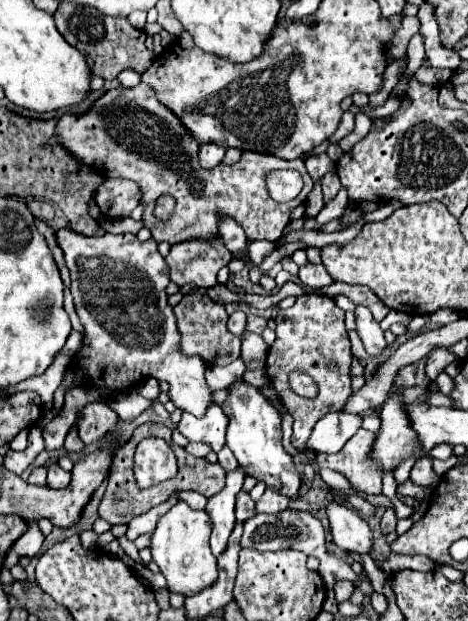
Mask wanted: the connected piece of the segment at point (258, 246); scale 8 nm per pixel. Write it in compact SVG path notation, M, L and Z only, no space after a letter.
M252 241L248 245L248 255L254 263L262 263L274 249L276 249L276 245L272 241Z

